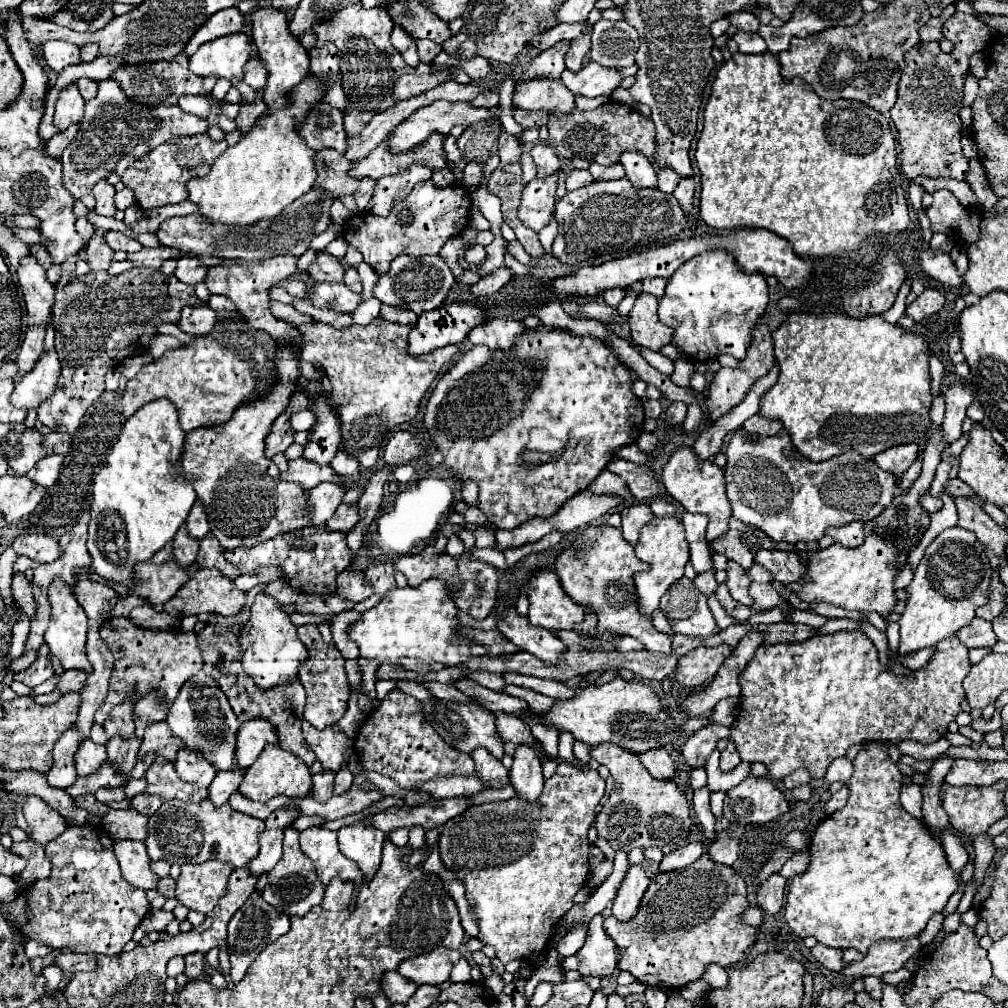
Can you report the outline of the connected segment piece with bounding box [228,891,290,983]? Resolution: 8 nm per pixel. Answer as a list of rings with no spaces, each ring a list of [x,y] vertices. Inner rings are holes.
[[[256,891],[242,909],[234,913],[234,917],[228,923],[228,955],[230,955],[230,979],[232,983],[242,981],[246,975],[246,969],[252,965],[252,961],[278,937],[286,935],[290,929],[290,917],[284,913],[278,913],[272,905],[268,905],[262,895]]]

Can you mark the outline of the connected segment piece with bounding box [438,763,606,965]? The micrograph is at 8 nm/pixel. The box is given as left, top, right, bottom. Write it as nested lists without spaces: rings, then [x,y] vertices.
[[[560,763],[556,773],[544,781],[538,801],[522,801],[520,797],[474,805],[462,817],[454,817],[442,827],[440,855],[448,869],[452,869],[460,881],[466,883],[466,897],[478,915],[480,941],[496,949],[496,957],[506,965],[512,959],[538,961],[540,953],[550,941],[552,927],[572,909],[574,895],[586,883],[590,867],[590,843],[588,829],[594,821],[594,807],[604,797],[604,779],[598,771],[580,771],[568,763]]]

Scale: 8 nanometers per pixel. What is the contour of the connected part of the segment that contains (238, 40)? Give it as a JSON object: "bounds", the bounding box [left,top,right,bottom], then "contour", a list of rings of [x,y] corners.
{"bounds":[190,33,252,81],"contour":[[[246,33],[224,35],[210,43],[204,43],[190,57],[190,71],[200,77],[218,75],[228,81],[242,81],[244,65],[250,57],[252,45]]]}

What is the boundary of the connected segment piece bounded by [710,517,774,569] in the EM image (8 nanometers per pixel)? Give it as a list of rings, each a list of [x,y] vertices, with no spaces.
[[[730,517],[728,531],[710,543],[716,553],[726,555],[744,569],[752,567],[754,553],[758,549],[772,549],[774,541],[754,525],[746,525],[736,517]]]

